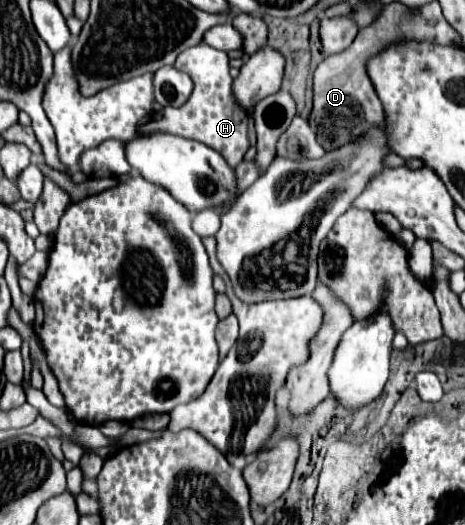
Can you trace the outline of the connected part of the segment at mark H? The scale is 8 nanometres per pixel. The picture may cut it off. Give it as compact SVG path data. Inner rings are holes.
M196 45L182 51L174 65L176 69L188 73L194 81L194 91L190 99L182 107L164 107L160 111L154 111L154 117L146 117L146 121L138 125L138 133L166 131L200 141L218 151L226 159L226 163L236 169L236 165L244 159L244 153L248 151L248 113L238 107L232 97L232 77L228 73L230 67L226 53L212 49L210 45Z

